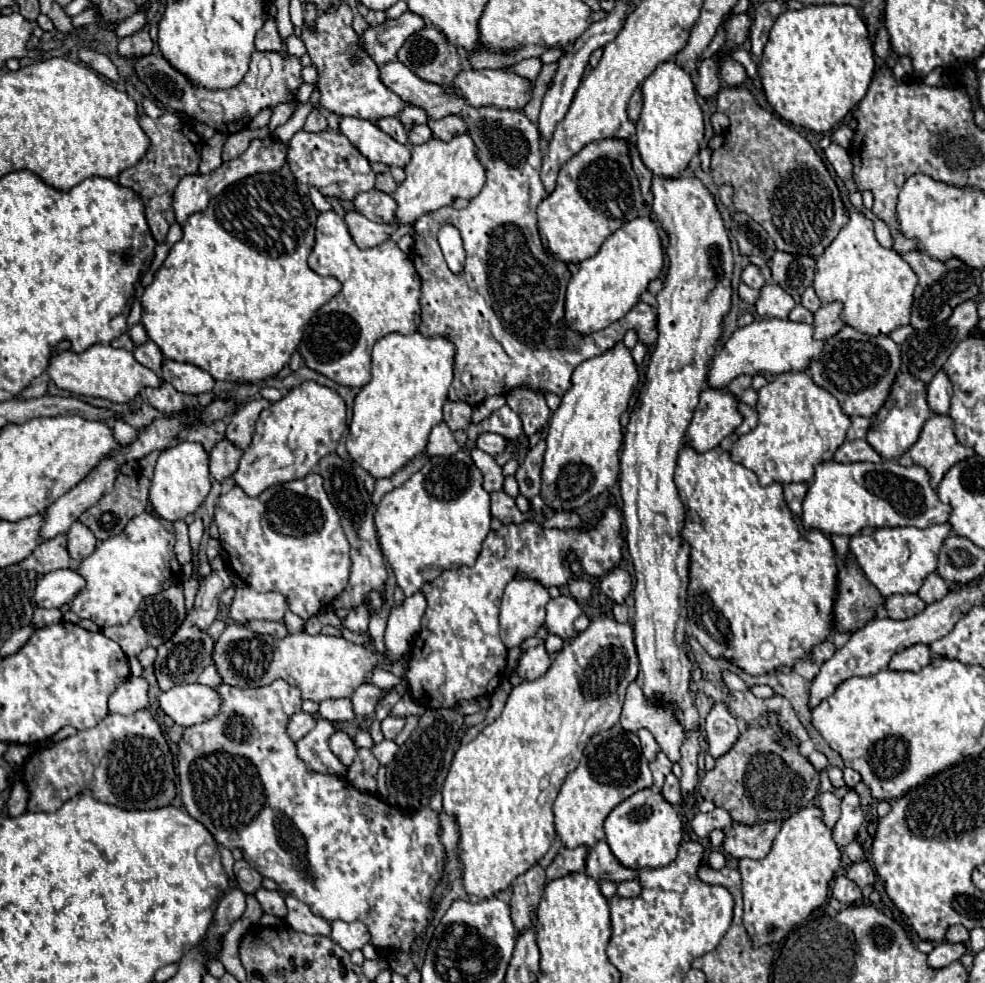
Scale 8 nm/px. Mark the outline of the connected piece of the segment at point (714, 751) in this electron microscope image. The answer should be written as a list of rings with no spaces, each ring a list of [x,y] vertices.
[[[725,702],[713,704],[713,708],[707,714],[705,732],[707,732],[709,754],[713,758],[723,756],[723,752],[729,752],[731,744],[735,744],[735,740],[739,738],[739,728],[735,716],[727,710]]]

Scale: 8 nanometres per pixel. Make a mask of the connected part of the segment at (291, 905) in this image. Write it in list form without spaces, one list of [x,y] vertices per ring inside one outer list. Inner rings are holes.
[[[285,894],[285,902],[287,902],[287,908],[289,908],[285,920],[291,928],[295,928],[297,932],[303,932],[303,934],[321,934],[321,936],[331,934],[329,922],[321,916],[315,916],[307,908],[307,904],[303,904],[301,900],[297,900],[291,894]]]

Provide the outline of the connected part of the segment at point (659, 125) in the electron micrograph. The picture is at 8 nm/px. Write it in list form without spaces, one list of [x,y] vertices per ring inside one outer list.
[[[673,60],[661,64],[645,82],[643,82],[643,112],[637,120],[637,138],[635,146],[639,150],[639,156],[643,164],[661,178],[679,178],[681,172],[689,166],[691,158],[699,154],[699,146],[703,142],[703,112],[697,104],[695,86],[691,76],[677,66]]]

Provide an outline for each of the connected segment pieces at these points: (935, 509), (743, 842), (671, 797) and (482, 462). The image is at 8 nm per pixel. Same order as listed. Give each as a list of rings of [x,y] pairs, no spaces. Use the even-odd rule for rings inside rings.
[[[823,462],[815,466],[815,478],[809,484],[809,492],[803,502],[803,524],[805,528],[819,528],[825,534],[845,534],[853,536],[863,528],[883,528],[883,526],[915,526],[927,528],[937,522],[947,522],[951,514],[951,506],[943,504],[937,492],[929,484],[929,474],[921,466],[901,466],[899,462]]]
[[[767,822],[757,826],[745,826],[745,824],[733,824],[729,832],[725,832],[723,850],[731,854],[733,858],[753,858],[759,860],[767,856],[771,850],[773,838],[779,832],[781,822]]]
[[[675,774],[665,776],[665,784],[661,788],[661,794],[665,796],[667,802],[671,802],[673,806],[679,806],[683,802],[683,796],[679,792],[679,778]]]
[[[475,448],[471,450],[471,458],[475,462],[475,466],[481,470],[483,474],[483,488],[487,492],[497,492],[497,490],[503,490],[503,472],[501,472],[501,466],[493,460],[493,456],[485,454],[483,450]]]

